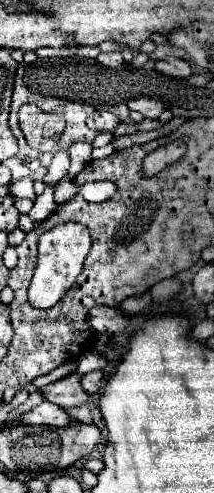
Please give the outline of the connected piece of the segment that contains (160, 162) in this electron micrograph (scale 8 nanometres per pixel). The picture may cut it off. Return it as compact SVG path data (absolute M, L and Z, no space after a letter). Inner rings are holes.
M169 141L169 143L157 147L143 159L143 177L153 177L153 175L161 173L167 165L175 163L183 153L185 153L183 141Z

